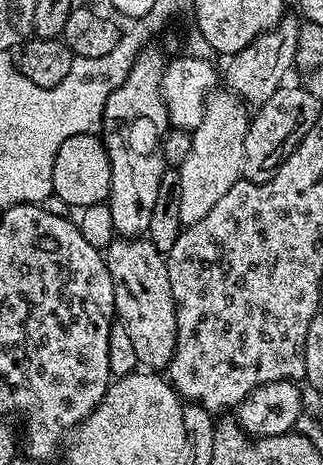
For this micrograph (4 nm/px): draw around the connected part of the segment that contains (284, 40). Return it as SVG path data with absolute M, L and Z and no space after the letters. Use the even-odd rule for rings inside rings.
M285 16L277 26L258 35L249 46L226 61L229 63L225 66L225 74L223 70L224 85L250 107L256 108L264 104L267 96L272 96L286 81L285 73L294 69L300 27L298 19Z

